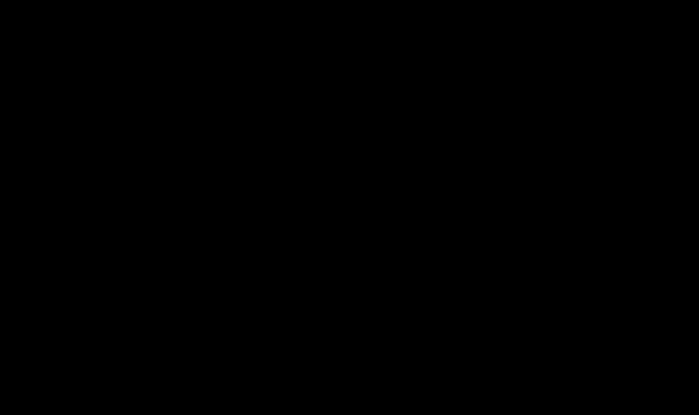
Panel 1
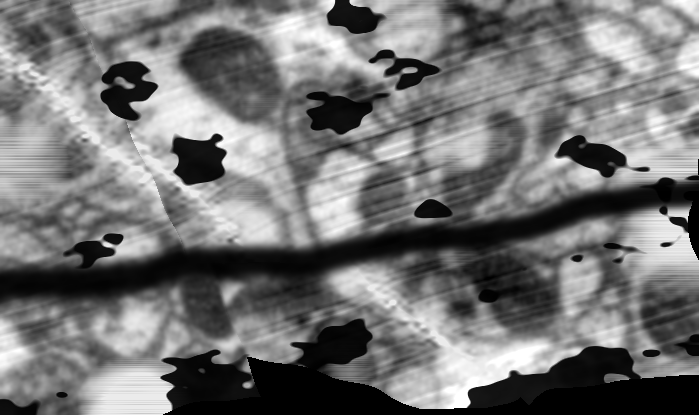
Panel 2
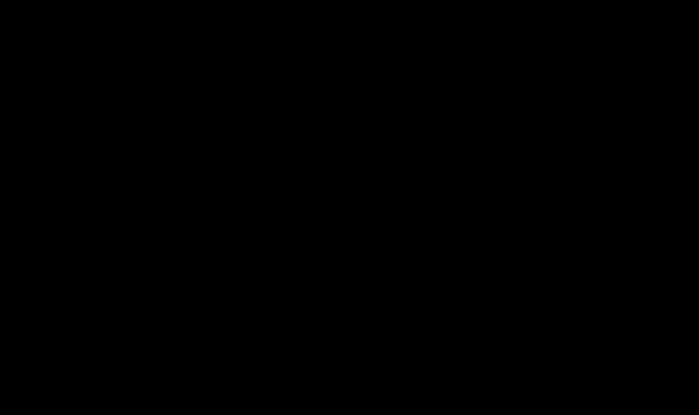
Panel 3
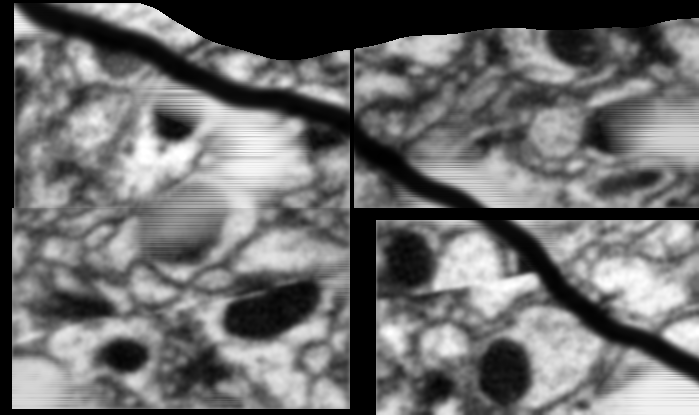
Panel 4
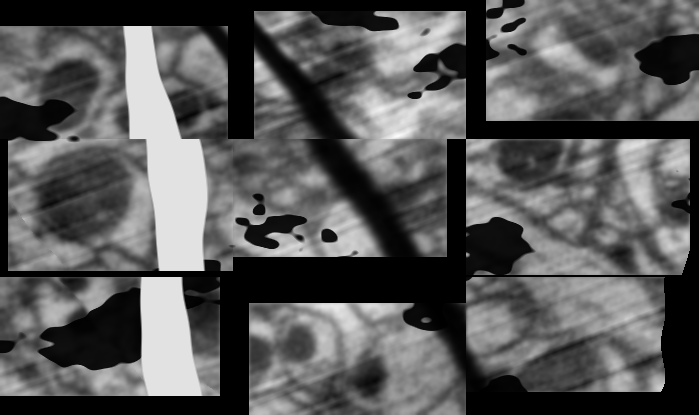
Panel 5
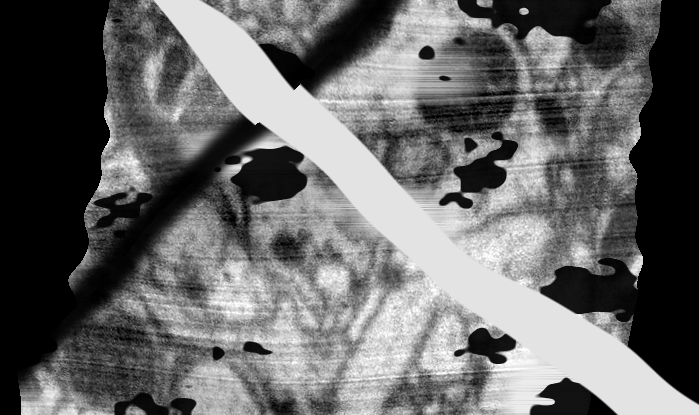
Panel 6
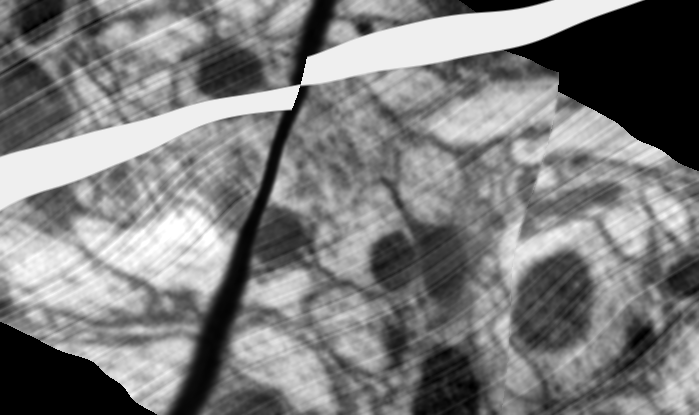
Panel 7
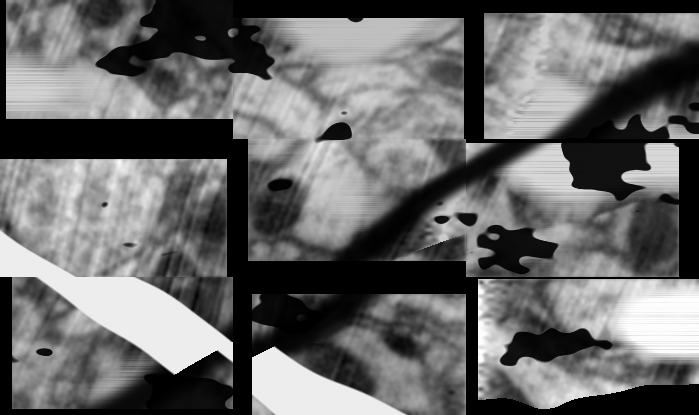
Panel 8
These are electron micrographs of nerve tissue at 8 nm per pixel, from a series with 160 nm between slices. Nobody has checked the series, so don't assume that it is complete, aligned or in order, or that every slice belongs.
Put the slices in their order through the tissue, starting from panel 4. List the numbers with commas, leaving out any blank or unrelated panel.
4, 5, 6, 2, 8, 7

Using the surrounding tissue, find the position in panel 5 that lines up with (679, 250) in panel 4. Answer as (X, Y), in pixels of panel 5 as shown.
(568, 250)

